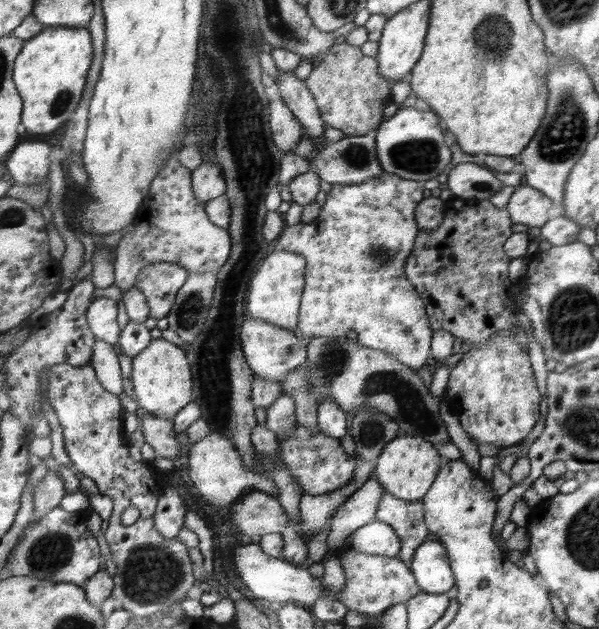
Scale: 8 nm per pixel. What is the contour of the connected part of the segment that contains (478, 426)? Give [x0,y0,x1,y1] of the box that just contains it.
[443,331,541,449]

